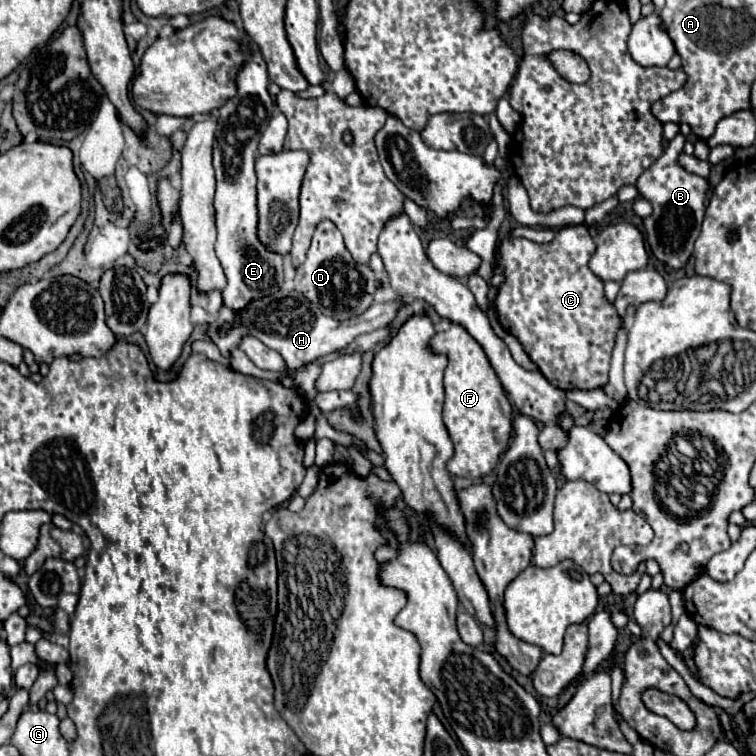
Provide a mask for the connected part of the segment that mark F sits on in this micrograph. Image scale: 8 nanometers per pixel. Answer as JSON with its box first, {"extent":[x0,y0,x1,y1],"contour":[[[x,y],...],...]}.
{"extent":[429,323,513,479],"contour":[[[453,323],[447,331],[437,333],[431,339],[429,347],[431,351],[447,357],[449,361],[443,377],[445,389],[443,423],[449,431],[455,453],[445,463],[445,467],[455,477],[481,479],[495,469],[501,453],[507,449],[513,431],[511,405],[481,345],[463,327]]]}

